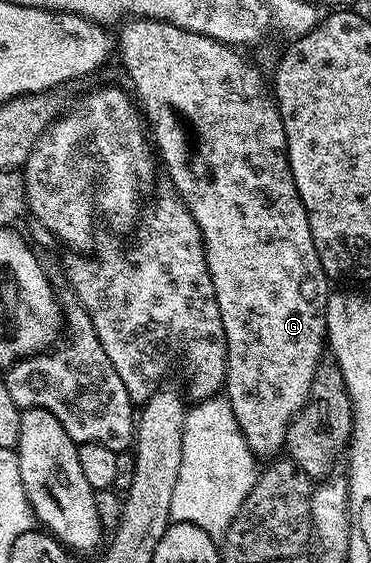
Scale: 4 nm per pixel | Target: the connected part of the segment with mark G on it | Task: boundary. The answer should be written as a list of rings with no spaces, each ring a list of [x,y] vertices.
[[[133,18],[125,21],[119,27],[119,30],[120,62],[124,65],[129,80],[132,81],[133,87],[131,86],[131,89],[134,94],[134,89],[136,89],[137,95],[135,94],[135,97],[138,99],[139,109],[146,119],[151,141],[158,151],[159,159],[161,156],[165,168],[168,169],[168,176],[173,184],[171,187],[175,190],[175,193],[180,195],[180,199],[184,201],[186,208],[194,216],[200,234],[204,238],[206,264],[214,284],[214,296],[218,300],[218,312],[226,336],[228,363],[226,364],[224,390],[230,408],[234,412],[234,420],[238,420],[238,428],[257,459],[271,459],[284,450],[284,441],[288,435],[288,429],[292,427],[292,420],[296,417],[296,413],[307,404],[316,365],[322,361],[322,357],[325,355],[328,332],[326,304],[330,293],[330,287],[328,287],[330,279],[324,273],[322,264],[318,260],[318,252],[314,248],[314,236],[310,232],[306,208],[298,196],[298,188],[294,184],[294,176],[290,172],[286,132],[280,119],[280,110],[270,97],[269,87],[268,90],[264,87],[263,76],[240,55],[243,53],[239,49],[201,34],[186,32],[174,24],[159,22],[153,18]]]

